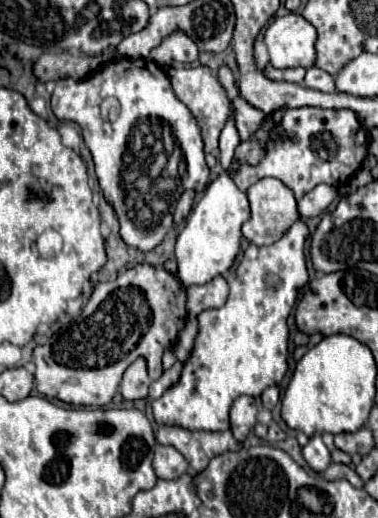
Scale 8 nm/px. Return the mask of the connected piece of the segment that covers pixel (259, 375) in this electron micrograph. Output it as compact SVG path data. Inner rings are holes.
M295 221L291 229L273 245L269 247L259 247L259 245L249 245L241 263L237 269L227 277L229 283L229 299L223 307L203 311L199 315L199 335L195 339L195 347L181 371L179 383L169 387L161 399L155 399L151 403L155 421L167 423L167 425L183 425L185 429L203 429L203 431L227 431L229 429L229 409L231 403L239 395L251 395L251 397L261 397L261 393L267 387L279 385L285 371L287 371L287 315L291 313L299 289L309 281L307 275L307 261L305 261L305 239L309 235L309 229L303 221ZM275 273L279 277L279 285L269 289L265 287L265 275Z

